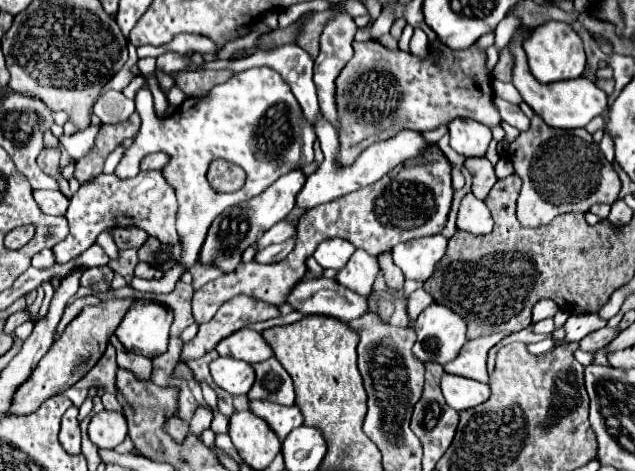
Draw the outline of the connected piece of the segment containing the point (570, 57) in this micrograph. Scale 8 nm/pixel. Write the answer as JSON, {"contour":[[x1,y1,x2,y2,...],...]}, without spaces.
{"contour":[[546,22,536,26,530,36,522,42,522,48,528,56,528,66,534,74,534,78,538,82,558,82,558,80,570,80,570,78,578,78,584,72,586,66,586,56,584,56,584,48,582,48,582,40,580,36,572,30,570,24,566,22]]}

